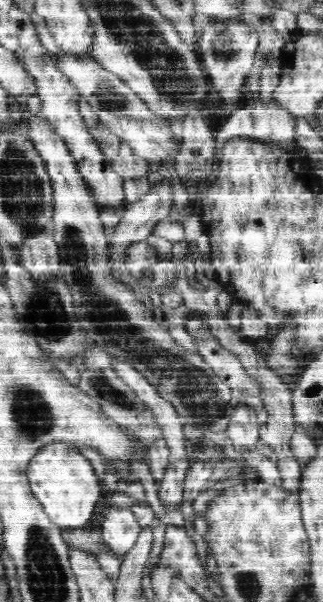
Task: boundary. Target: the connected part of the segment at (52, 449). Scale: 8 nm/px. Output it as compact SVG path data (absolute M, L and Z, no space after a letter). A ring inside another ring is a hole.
M66 442L45 445L30 462L27 476L34 496L38 498L50 519L64 530L87 528L92 521L97 503L104 499L100 492L102 481L77 445Z

